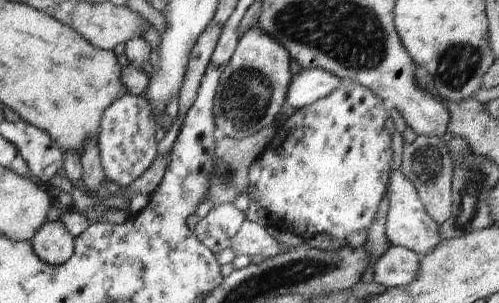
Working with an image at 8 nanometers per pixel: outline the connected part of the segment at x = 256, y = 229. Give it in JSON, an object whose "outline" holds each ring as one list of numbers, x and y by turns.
{"outline":[[246,219,231,239,229,248,233,248,236,256,252,257,259,254,266,259,288,251,292,246,287,242,280,243,272,233,266,230,265,226]]}

